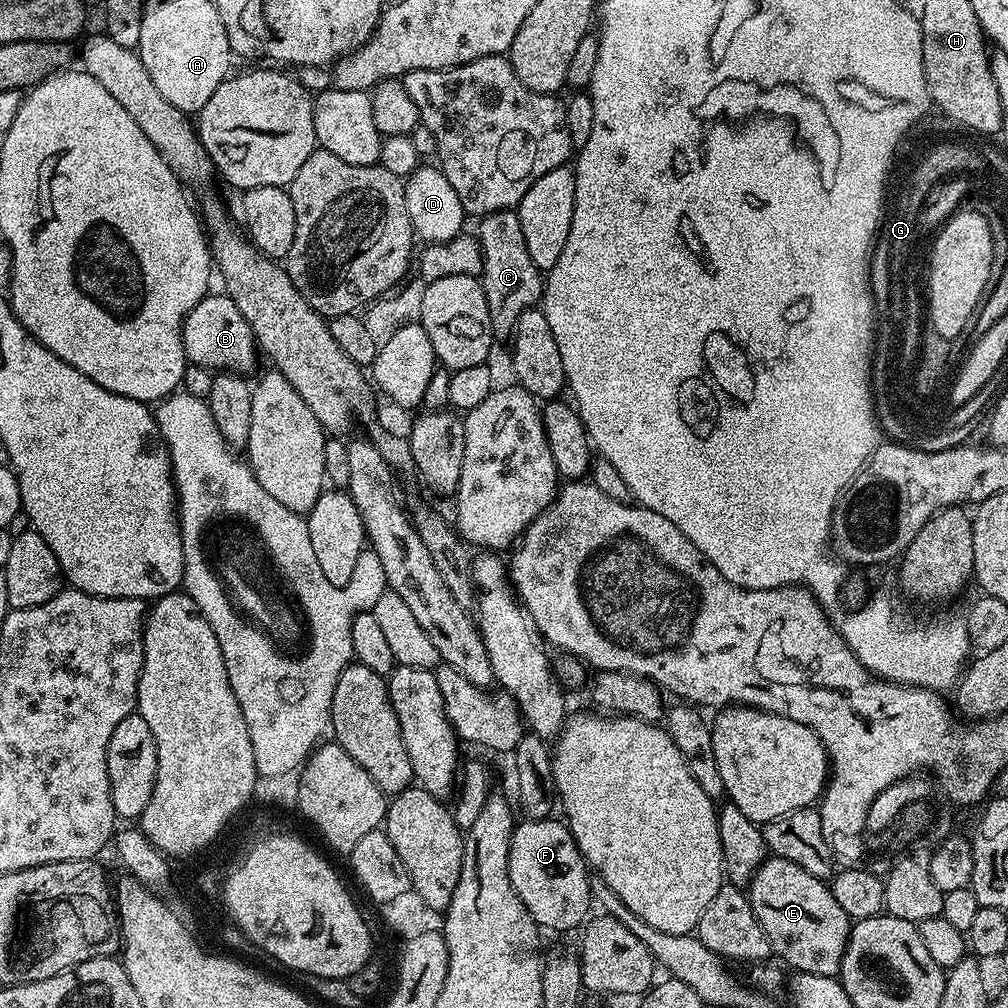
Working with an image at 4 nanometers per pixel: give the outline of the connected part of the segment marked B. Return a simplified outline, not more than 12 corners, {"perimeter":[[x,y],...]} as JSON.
{"perimeter":[[228,295],[184,316],[187,363],[249,374],[256,336]]}

